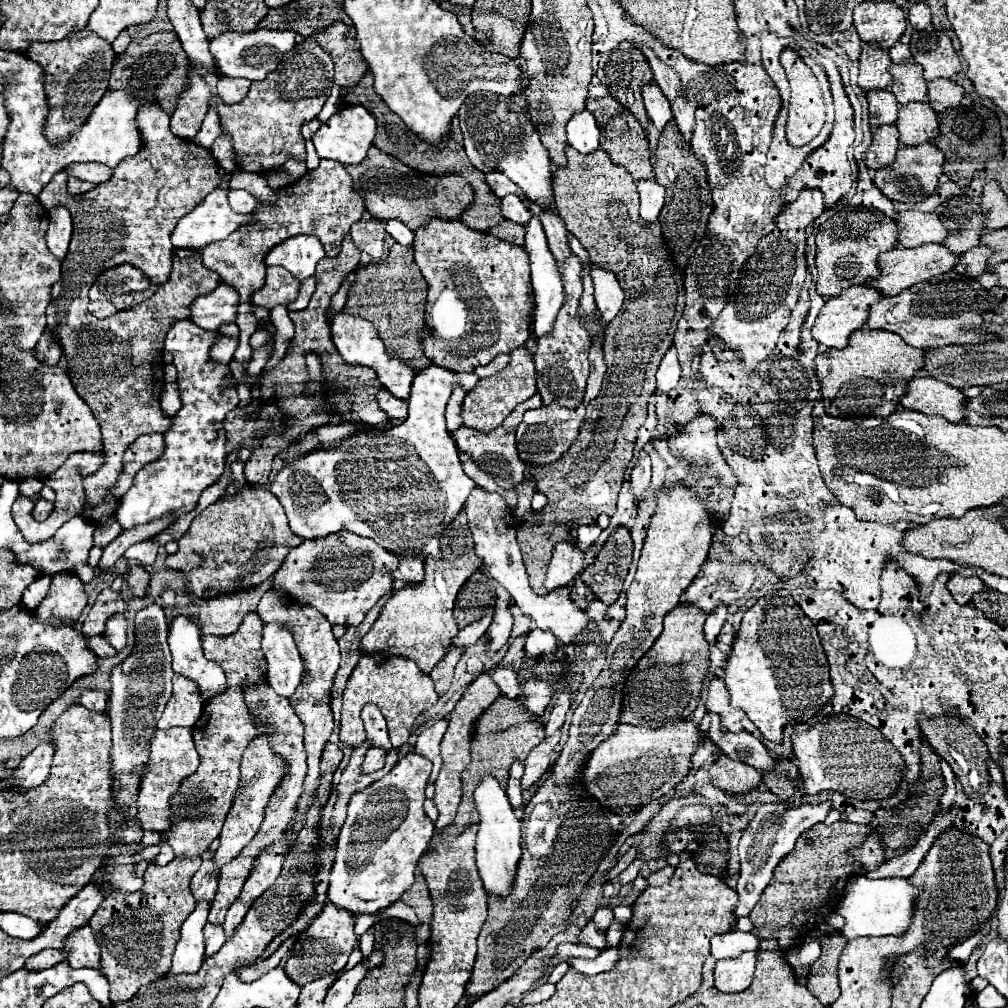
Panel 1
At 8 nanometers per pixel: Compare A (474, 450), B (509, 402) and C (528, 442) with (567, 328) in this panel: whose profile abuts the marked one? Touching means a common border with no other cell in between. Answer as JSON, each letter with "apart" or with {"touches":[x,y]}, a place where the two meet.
{"A":{"touches":[541,397]},"B":{"touches":[535,371]},"C":{"touches":[559,404]}}

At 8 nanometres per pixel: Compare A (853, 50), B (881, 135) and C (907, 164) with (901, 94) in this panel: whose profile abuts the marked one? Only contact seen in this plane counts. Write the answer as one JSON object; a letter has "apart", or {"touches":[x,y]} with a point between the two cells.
{"A":"apart","B":"apart","C":"apart"}

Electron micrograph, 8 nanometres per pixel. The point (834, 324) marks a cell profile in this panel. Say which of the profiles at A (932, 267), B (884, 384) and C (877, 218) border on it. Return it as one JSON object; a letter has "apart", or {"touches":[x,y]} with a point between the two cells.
{"A":{"touches":[879,290]},"B":{"touches":[849,338]},"C":{"touches":[851,286]}}

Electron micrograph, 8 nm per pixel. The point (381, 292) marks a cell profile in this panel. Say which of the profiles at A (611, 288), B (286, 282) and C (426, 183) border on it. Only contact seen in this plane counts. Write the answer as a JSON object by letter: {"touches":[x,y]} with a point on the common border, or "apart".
{"A":"apart","B":"apart","C":"apart"}

